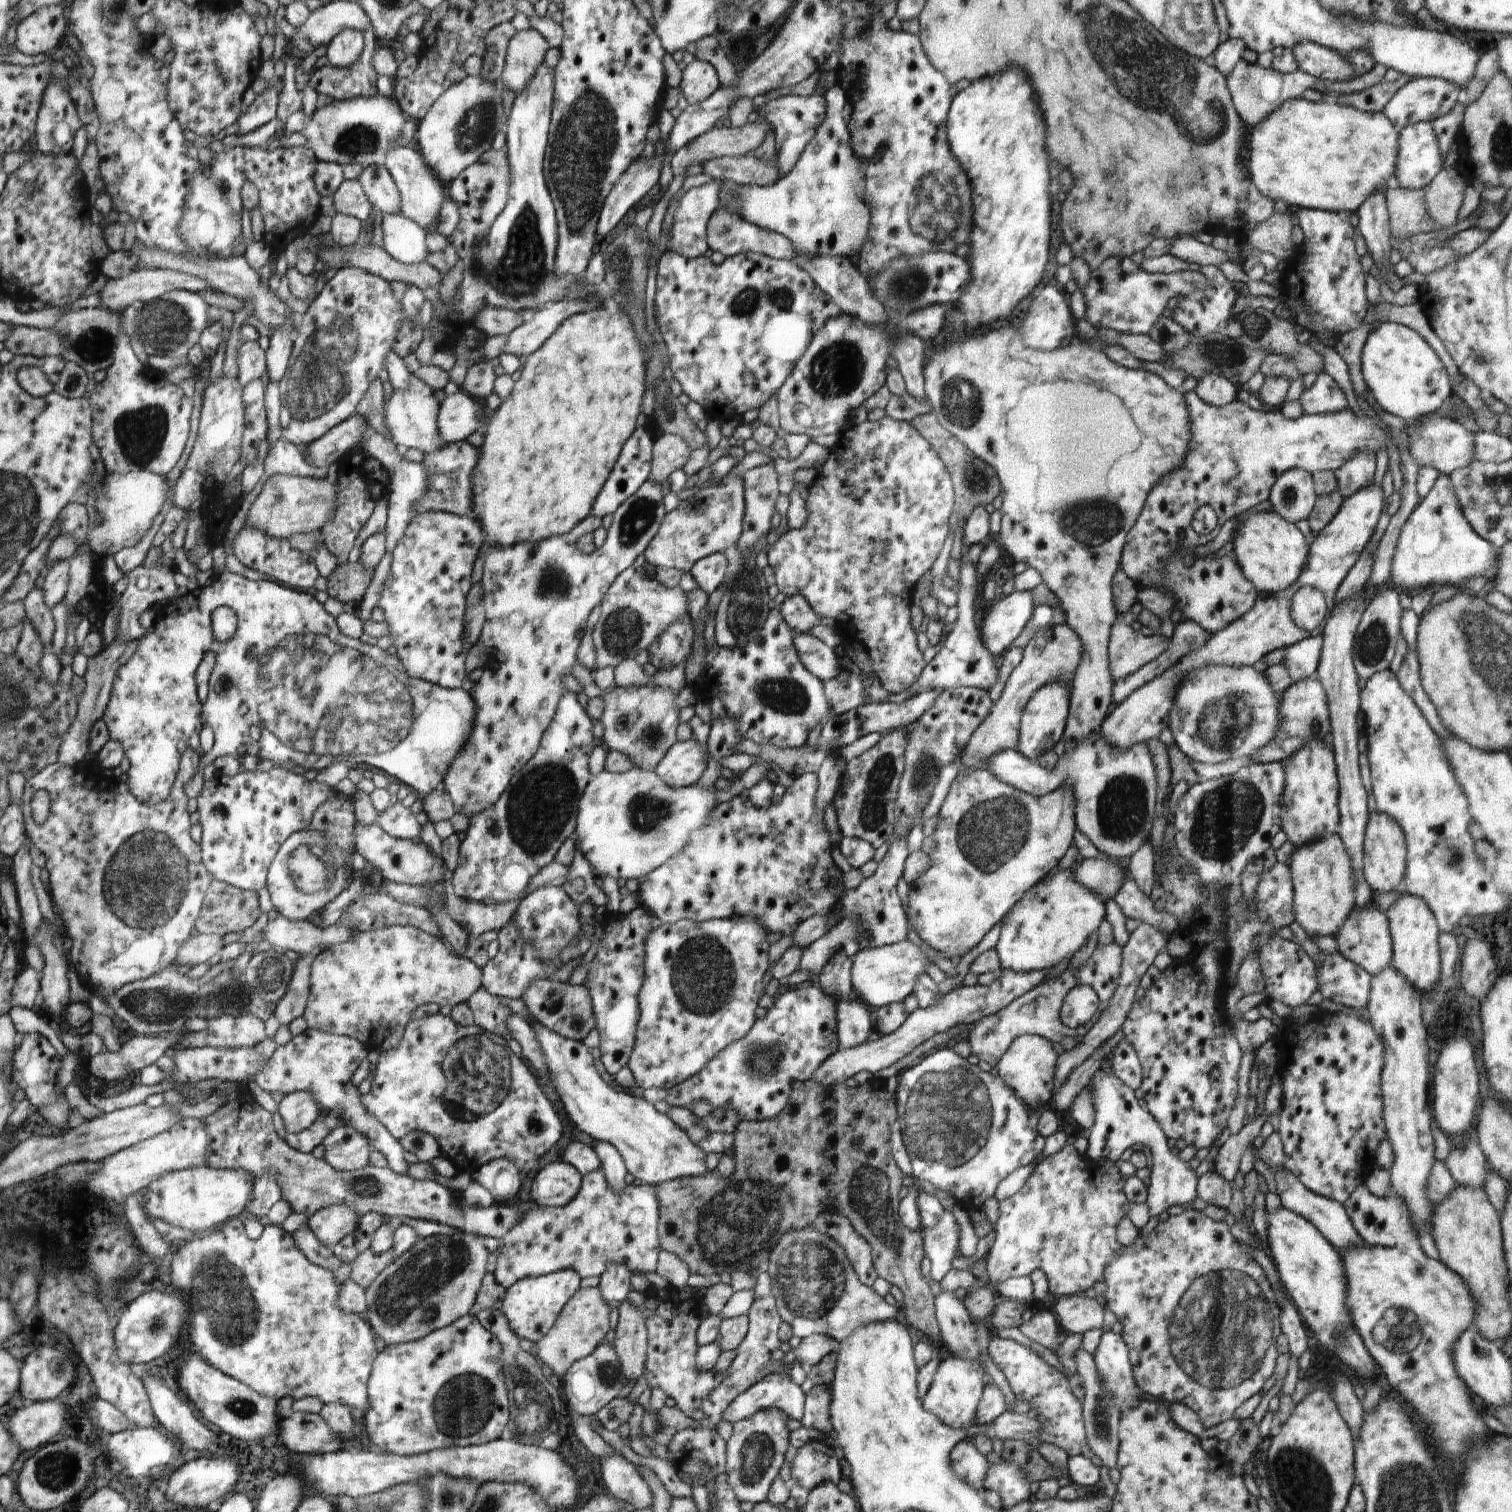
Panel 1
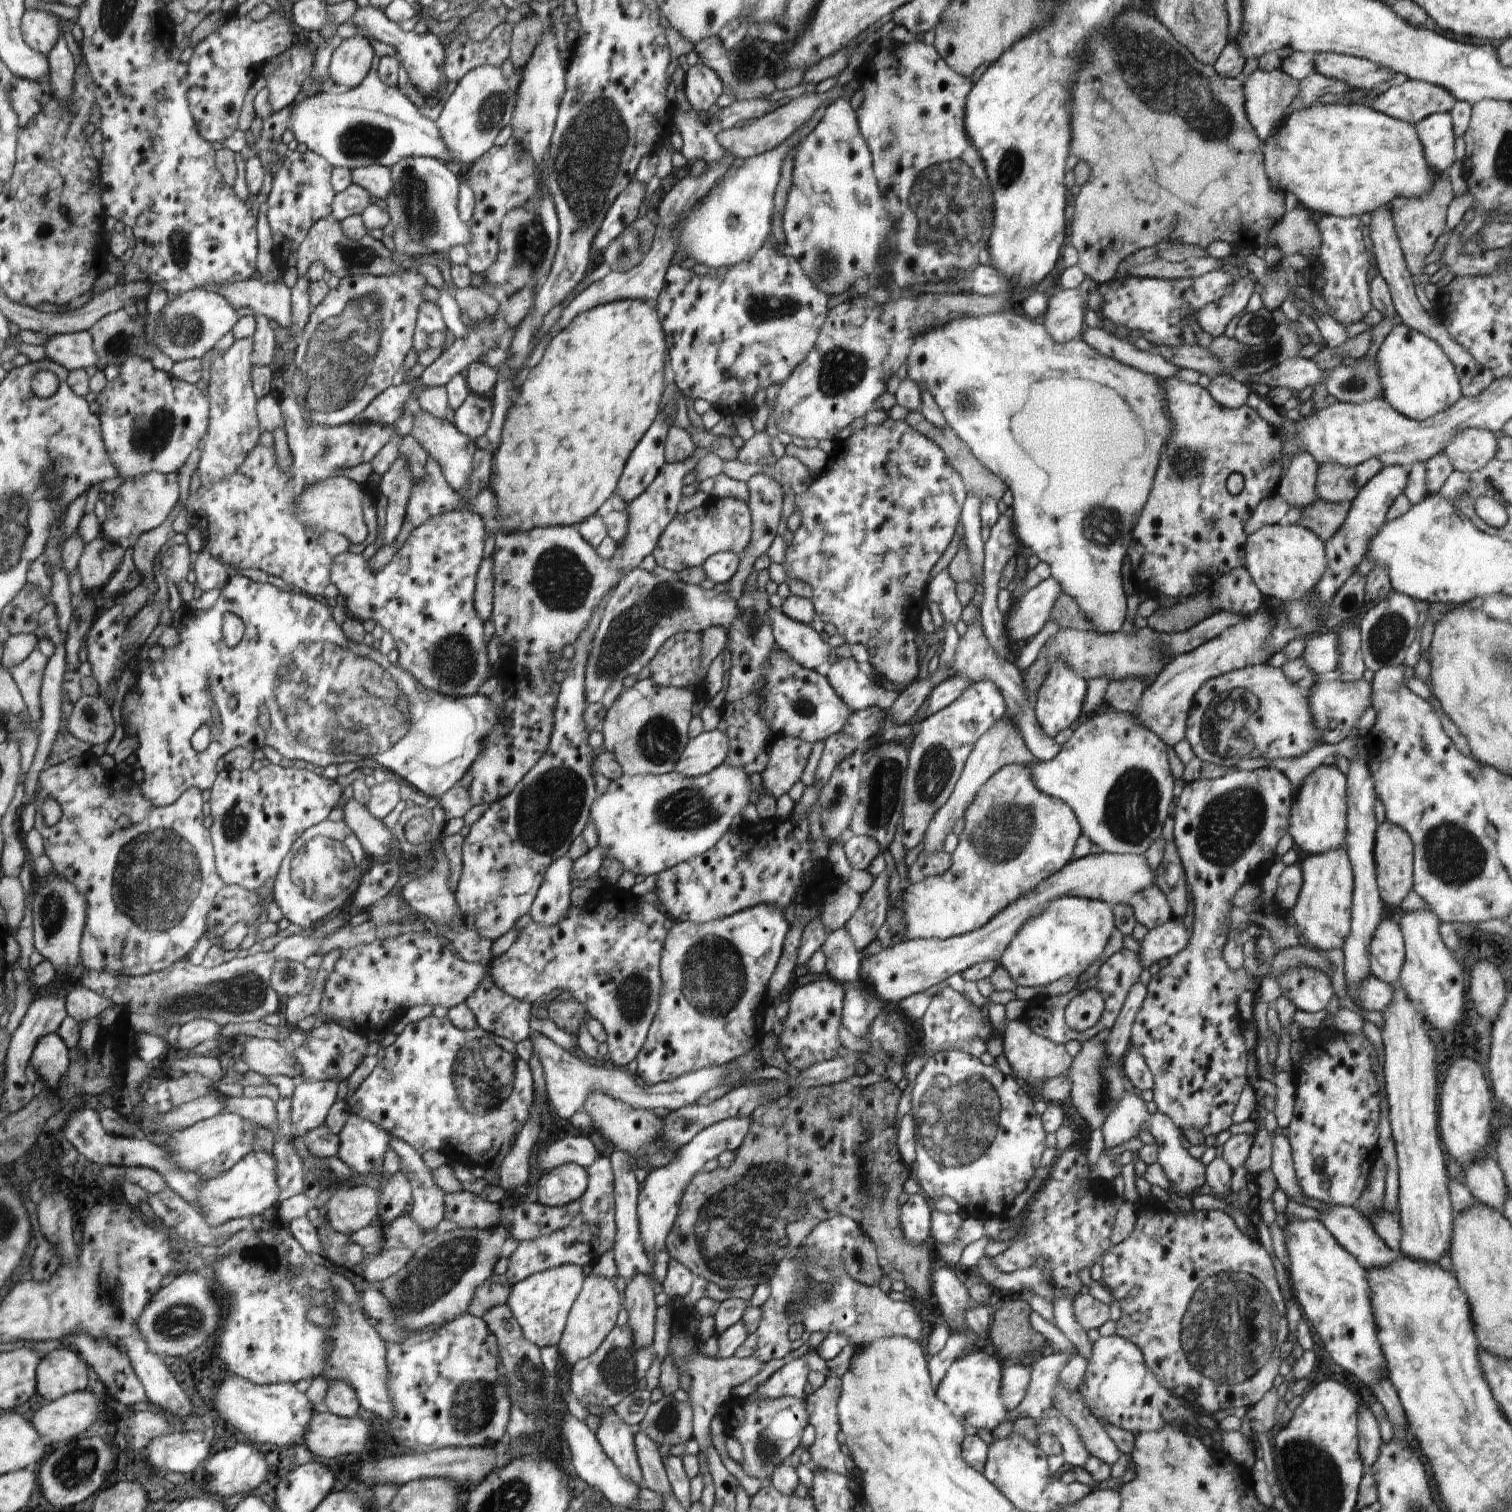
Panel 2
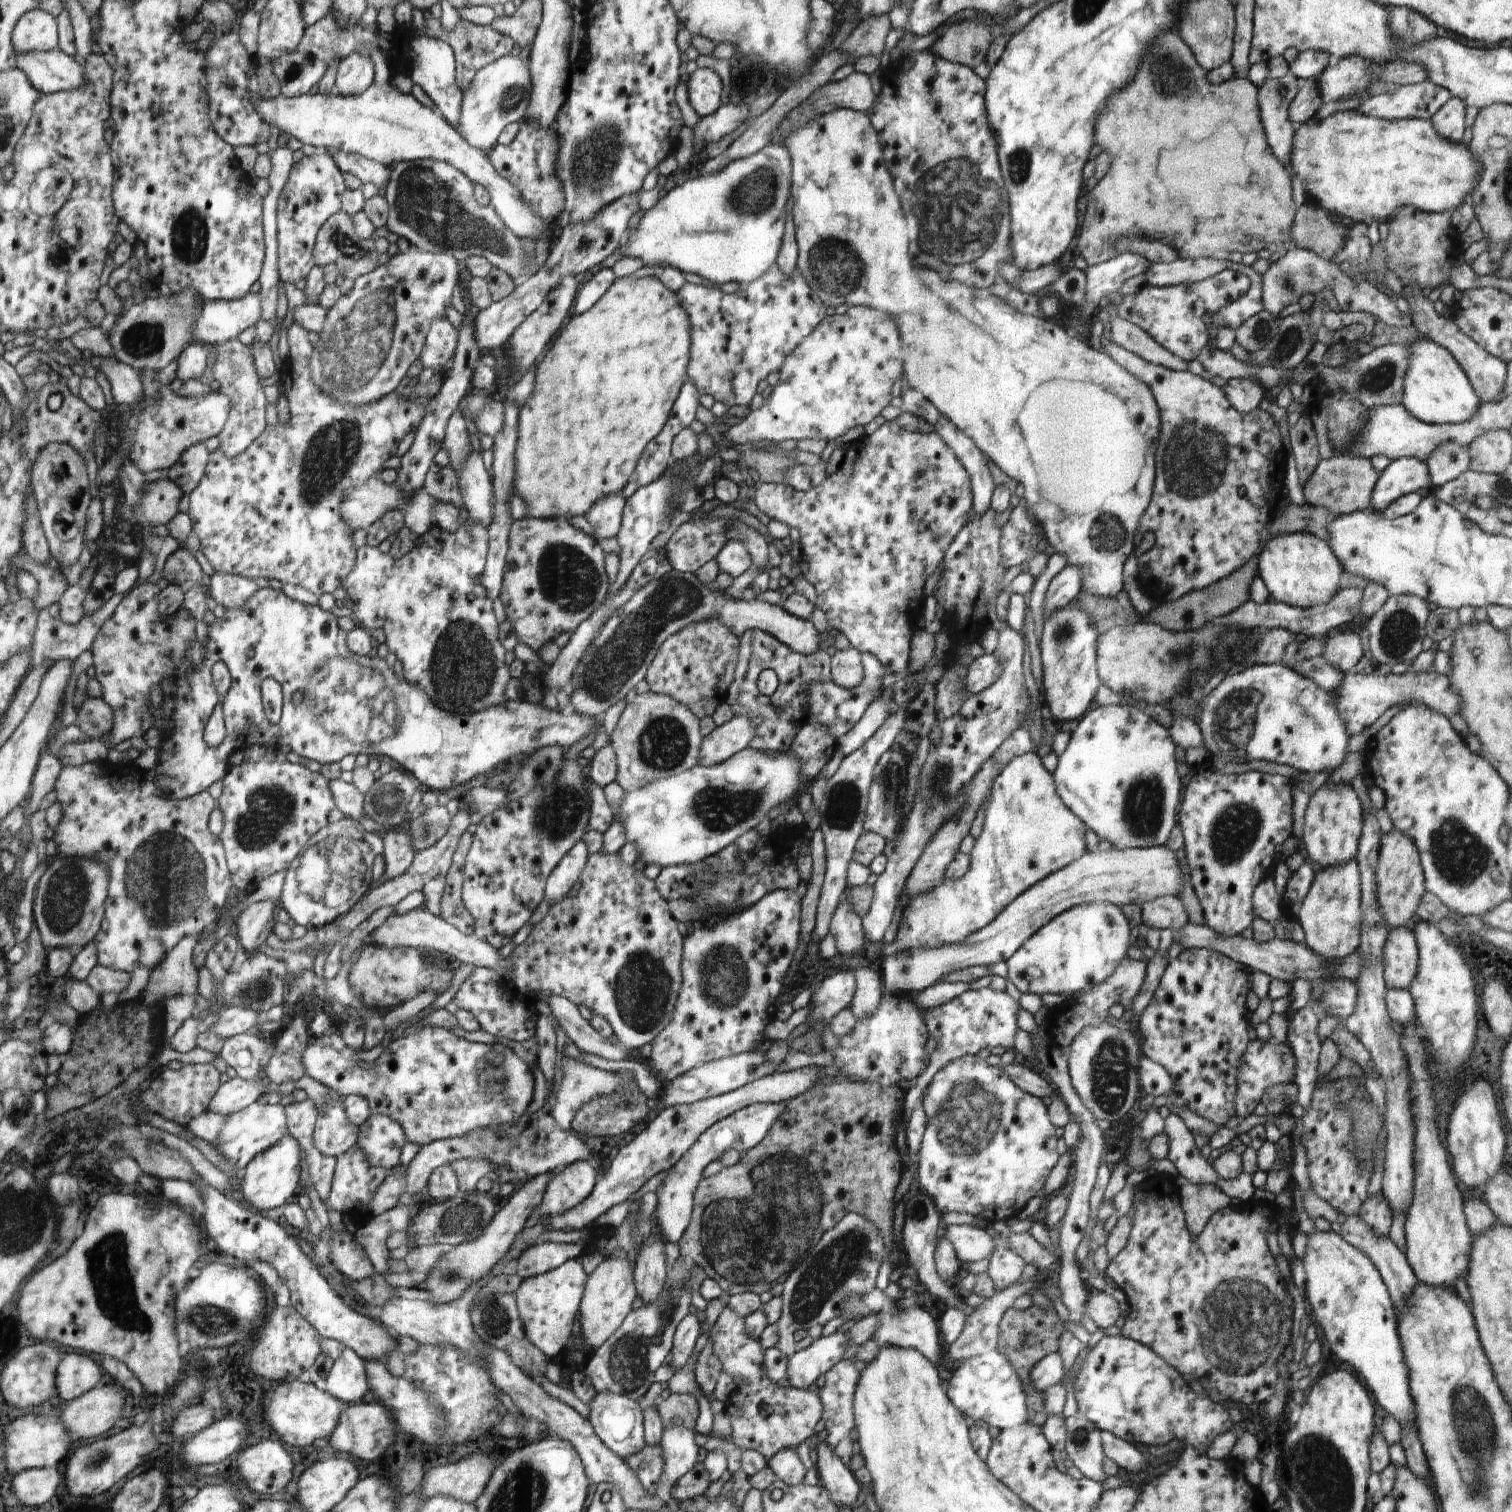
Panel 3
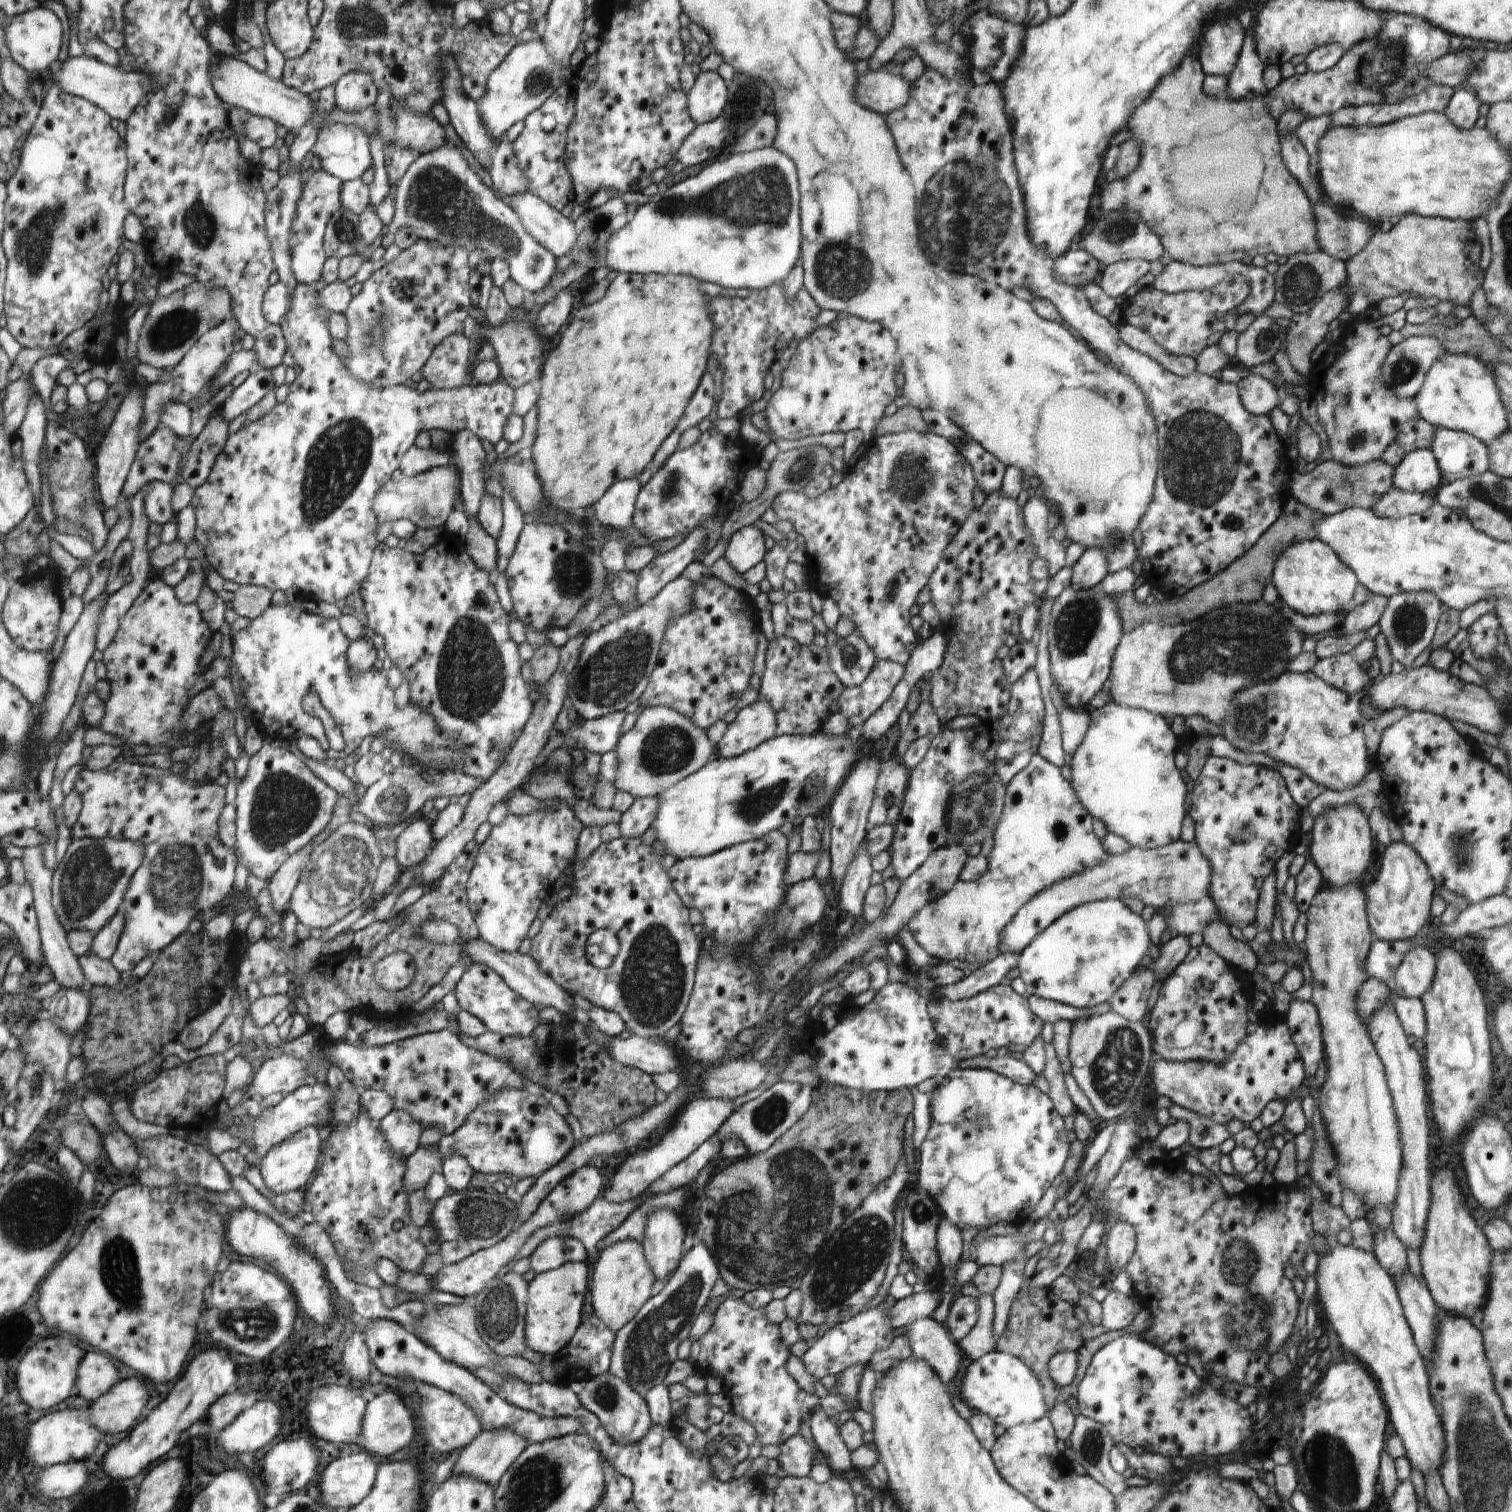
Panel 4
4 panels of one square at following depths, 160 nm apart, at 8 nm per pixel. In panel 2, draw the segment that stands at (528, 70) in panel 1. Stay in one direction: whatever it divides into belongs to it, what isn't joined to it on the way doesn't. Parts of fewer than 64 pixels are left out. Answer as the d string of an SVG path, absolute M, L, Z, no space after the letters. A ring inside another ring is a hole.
M535 14L526 15L518 24L513 25L509 57L516 69L523 71L536 46L540 43L542 32L543 23Z

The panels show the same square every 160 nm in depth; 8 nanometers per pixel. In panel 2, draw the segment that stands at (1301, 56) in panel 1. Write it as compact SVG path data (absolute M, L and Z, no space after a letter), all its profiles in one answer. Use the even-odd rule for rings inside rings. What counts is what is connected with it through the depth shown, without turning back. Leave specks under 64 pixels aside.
M1320 52L1315 55L1316 73L1346 82L1353 89L1374 89L1398 76L1392 68L1378 66L1367 59L1354 56Z

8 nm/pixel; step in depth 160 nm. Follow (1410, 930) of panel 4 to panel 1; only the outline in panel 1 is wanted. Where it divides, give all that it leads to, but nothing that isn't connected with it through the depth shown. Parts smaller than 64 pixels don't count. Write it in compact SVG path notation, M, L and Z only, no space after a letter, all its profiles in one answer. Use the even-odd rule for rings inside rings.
M1376 811L1368 816L1364 836L1364 878L1375 894L1394 891L1406 874L1407 843L1402 828L1390 816Z

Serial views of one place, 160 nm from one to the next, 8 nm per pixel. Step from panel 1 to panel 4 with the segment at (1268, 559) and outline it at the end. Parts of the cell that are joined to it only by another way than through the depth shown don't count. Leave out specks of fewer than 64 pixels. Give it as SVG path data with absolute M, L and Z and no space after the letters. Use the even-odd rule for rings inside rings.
M1320 539L1290 545L1273 564L1271 583L1278 591L1282 605L1303 615L1330 613L1338 615L1350 609L1350 602L1359 583L1355 572Z

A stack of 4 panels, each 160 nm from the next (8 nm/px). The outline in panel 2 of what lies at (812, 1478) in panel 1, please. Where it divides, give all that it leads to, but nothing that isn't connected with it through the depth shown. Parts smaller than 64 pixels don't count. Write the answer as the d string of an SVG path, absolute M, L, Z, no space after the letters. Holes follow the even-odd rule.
M836 1376L826 1377L826 1382L814 1392L807 1396L806 1412L808 1412L808 1424L812 1424L816 1431L816 1440L808 1449L812 1459L809 1469L830 1470L840 1475L848 1475L846 1467L846 1457L848 1456L841 1439L840 1424L838 1423L838 1398L842 1394L842 1380Z

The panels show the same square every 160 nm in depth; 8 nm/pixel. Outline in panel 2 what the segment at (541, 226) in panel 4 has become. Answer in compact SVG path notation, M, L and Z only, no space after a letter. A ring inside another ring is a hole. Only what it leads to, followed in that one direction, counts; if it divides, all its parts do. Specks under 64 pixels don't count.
M375 54L368 76L356 88L338 89L330 93L319 92L294 104L288 118L288 128L293 132L294 139L298 144L306 144L311 152L326 158L332 167L343 167L350 171L354 168L371 165L383 165L392 168L400 160L409 157L431 157L450 166L459 173L461 178L464 178L466 169L457 167L456 160L452 160L450 152L446 150L444 136L440 134L436 122L420 114L418 108L412 104L412 100L397 87L386 86L380 80L378 76L380 60L380 56Z

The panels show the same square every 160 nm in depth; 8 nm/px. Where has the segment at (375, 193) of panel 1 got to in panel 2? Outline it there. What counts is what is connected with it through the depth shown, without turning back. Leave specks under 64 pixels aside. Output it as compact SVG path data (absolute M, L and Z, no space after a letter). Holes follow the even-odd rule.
M371 165L354 168L351 171L354 183L364 188L371 197L375 197L380 203L385 203L392 189L394 175L391 168L383 165Z

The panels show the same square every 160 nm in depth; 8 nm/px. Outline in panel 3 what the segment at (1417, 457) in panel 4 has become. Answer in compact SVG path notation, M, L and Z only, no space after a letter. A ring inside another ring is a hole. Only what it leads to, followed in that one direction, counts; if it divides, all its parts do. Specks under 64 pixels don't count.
M1405 457L1394 460L1380 474L1380 480L1376 482L1376 488L1372 490L1372 508L1374 508L1374 516L1381 516L1380 512L1386 510L1394 500L1407 496L1410 493L1416 493L1420 490L1425 490L1430 485L1430 472L1426 461L1418 460L1415 457Z

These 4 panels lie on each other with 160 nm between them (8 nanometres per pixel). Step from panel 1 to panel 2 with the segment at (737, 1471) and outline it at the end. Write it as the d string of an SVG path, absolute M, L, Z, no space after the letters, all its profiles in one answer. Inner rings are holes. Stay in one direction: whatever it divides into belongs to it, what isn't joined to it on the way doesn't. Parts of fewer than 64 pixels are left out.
M731 1396L720 1410L724 1423L724 1433L729 1438L735 1438L742 1445L744 1458L739 1465L742 1470L758 1480L769 1480L775 1472L778 1464L782 1464L790 1454L798 1448L802 1430L808 1420L806 1402L802 1398L794 1396L782 1396L781 1398L746 1398Z

